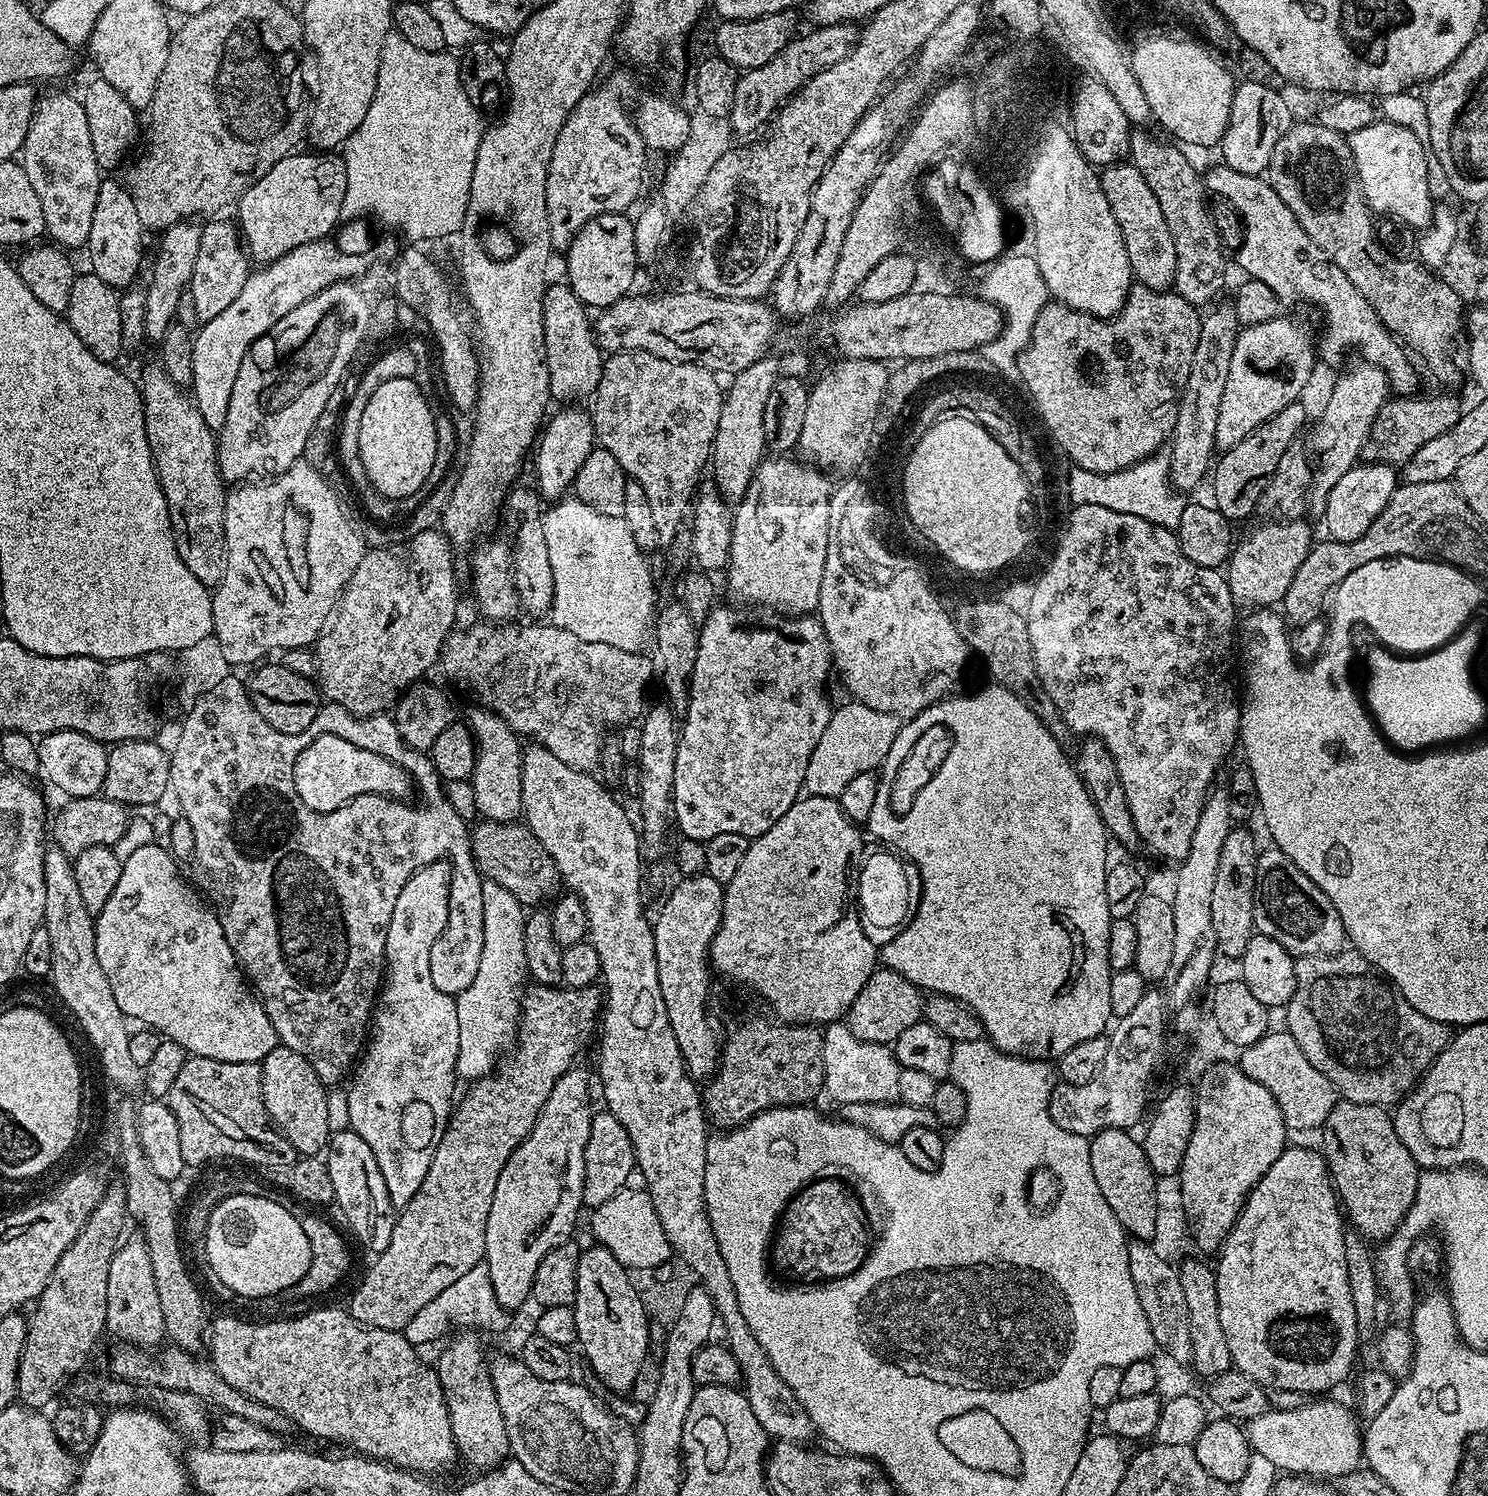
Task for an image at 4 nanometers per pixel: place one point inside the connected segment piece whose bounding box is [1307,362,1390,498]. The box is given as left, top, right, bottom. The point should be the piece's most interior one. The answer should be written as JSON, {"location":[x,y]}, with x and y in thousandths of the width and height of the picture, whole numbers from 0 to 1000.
{"location":[899,293]}

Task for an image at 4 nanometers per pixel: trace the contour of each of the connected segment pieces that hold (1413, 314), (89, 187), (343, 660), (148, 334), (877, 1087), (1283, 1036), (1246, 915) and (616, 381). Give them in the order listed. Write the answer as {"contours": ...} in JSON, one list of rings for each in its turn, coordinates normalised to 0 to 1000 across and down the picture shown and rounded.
{"contours":[[[[871,82],[863,88],[852,109],[852,124],[867,138],[875,154],[886,162],[897,178],[913,191],[915,199],[923,205],[930,219],[952,239],[954,237],[969,256],[980,256],[981,249],[973,235],[976,227],[981,222],[982,224],[985,219],[985,201],[956,176],[940,174],[931,167],[925,158],[925,148],[914,126],[905,91],[894,87],[889,82],[883,82]]],[[[35,61],[26,65],[24,78],[16,93],[15,109],[23,130],[28,135],[32,160],[43,167],[56,166],[60,159],[69,113],[64,108],[58,74],[51,64]]],[[[296,354],[282,356],[269,364],[248,366],[245,368],[222,416],[211,431],[211,455],[221,471],[243,480],[260,477],[276,458],[286,454],[287,449],[294,446],[296,435],[307,419],[306,374],[304,368],[304,362]]],[[[120,147],[117,151],[107,156],[108,167],[102,178],[102,185],[98,188],[98,213],[97,213],[97,226],[99,229],[107,229],[119,216],[120,199],[128,193],[130,183],[130,175],[133,175],[133,162],[136,162],[135,150],[129,147]]],[[[567,683],[556,685],[552,692],[553,729],[555,733],[556,730],[557,734],[562,735],[563,739],[571,737],[601,738],[604,736],[603,721],[606,713],[597,699],[582,697],[577,694]]],[[[850,690],[841,699],[837,700],[833,705],[832,713],[843,723],[848,723],[853,731],[856,731],[856,737],[859,737],[859,742],[862,742],[863,752],[869,757],[876,757],[878,754],[886,755],[894,745],[894,742],[899,737],[899,731],[894,723],[875,705],[872,697],[867,691]]],[[[836,552],[829,553],[821,564],[819,574],[818,586],[816,587],[813,610],[816,620],[817,636],[828,642],[837,637],[839,628],[843,624],[842,608],[844,605],[845,574],[846,566],[842,557]]],[[[412,235],[407,240],[406,247],[405,247],[405,253],[399,263],[399,267],[397,268],[397,277],[398,279],[398,284],[401,288],[401,293],[403,299],[410,301],[410,303],[413,303],[413,306],[415,306],[415,311],[418,311],[419,318],[423,321],[427,321],[429,325],[431,325],[431,328],[434,330],[434,333],[437,336],[437,344],[440,346],[440,354],[442,354],[442,362],[444,364],[448,364],[451,362],[455,354],[456,349],[458,348],[458,344],[461,340],[466,339],[466,332],[468,331],[468,324],[474,318],[474,314],[477,310],[478,303],[478,293],[481,291],[483,287],[483,279],[484,275],[487,271],[487,262],[485,257],[481,254],[476,247],[472,243],[459,243],[458,242],[453,242],[448,239],[442,239],[436,235]]]]}

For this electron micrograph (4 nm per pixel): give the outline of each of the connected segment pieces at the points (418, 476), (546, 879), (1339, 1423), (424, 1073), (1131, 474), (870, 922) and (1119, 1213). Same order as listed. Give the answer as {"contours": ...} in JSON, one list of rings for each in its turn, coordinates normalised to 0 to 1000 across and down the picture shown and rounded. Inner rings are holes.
{"contours":[[[[264,253],[254,258],[243,277],[243,287],[241,287],[241,303],[243,303],[246,318],[254,330],[265,334],[279,332],[279,329],[292,318],[292,277],[288,265],[285,265],[280,256],[278,253]]],[[[323,547],[319,553],[316,556],[317,573],[320,574],[320,579],[326,588],[331,588],[335,592],[343,595],[343,598],[345,598],[345,600],[348,600],[348,603],[353,606],[365,605],[365,602],[370,602],[377,596],[376,582],[372,574],[367,566],[359,560],[354,551],[338,551],[334,548]]],[[[892,934],[882,936],[871,943],[853,941],[845,948],[840,949],[837,959],[842,971],[848,972],[856,979],[858,983],[866,986],[900,989],[911,983],[916,975],[916,959],[911,951],[912,947],[903,939],[890,935]]],[[[300,574],[292,575],[291,578],[284,579],[270,592],[270,598],[267,598],[267,604],[265,605],[265,611],[262,611],[262,619],[259,622],[259,635],[258,636],[258,644],[259,652],[257,656],[257,660],[254,664],[254,670],[252,672],[249,682],[249,695],[236,717],[237,725],[233,727],[234,731],[234,750],[236,756],[241,758],[251,769],[251,774],[254,774],[254,782],[257,782],[257,790],[259,790],[259,795],[263,801],[264,808],[272,807],[281,798],[281,793],[284,793],[284,787],[286,787],[286,782],[289,782],[289,777],[292,774],[292,769],[294,769],[294,763],[297,763],[297,758],[301,754],[301,747],[305,743],[305,733],[304,729],[306,727],[308,720],[306,719],[306,711],[308,710],[308,702],[309,701],[309,675],[307,666],[302,664],[297,664],[294,659],[292,659],[292,654],[289,654],[289,635],[292,630],[300,622],[300,614],[302,608],[302,600],[304,600],[304,579]]],[[[780,301],[776,305],[771,305],[770,307],[765,308],[762,313],[755,313],[753,316],[744,317],[734,316],[728,318],[731,324],[726,326],[726,337],[743,338],[754,344],[762,344],[765,346],[770,346],[782,353],[792,354],[796,335],[789,330],[788,322],[785,320],[785,304],[784,301]],[[728,329],[731,329],[731,332],[728,332]]],[[[589,566],[587,570],[582,570],[578,581],[576,583],[575,581],[574,583],[574,602],[575,604],[575,602],[578,604],[577,612],[582,627],[585,627],[585,630],[587,630],[589,632],[603,627],[603,624],[606,624],[606,622],[609,622],[609,619],[613,616],[613,610],[617,608],[619,593],[618,580],[610,572],[606,572],[596,566]]],[[[744,754],[733,760],[733,779],[735,782],[735,790],[738,790],[738,795],[741,795],[741,801],[743,801],[743,806],[749,809],[751,817],[756,824],[764,829],[774,830],[778,819],[776,808],[776,791],[778,785],[769,771],[768,764],[761,760],[760,756],[755,754]]]]}

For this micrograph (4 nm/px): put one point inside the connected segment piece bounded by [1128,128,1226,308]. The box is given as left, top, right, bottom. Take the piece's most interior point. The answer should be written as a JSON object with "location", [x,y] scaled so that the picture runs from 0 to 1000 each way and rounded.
{"location":[794,130]}

